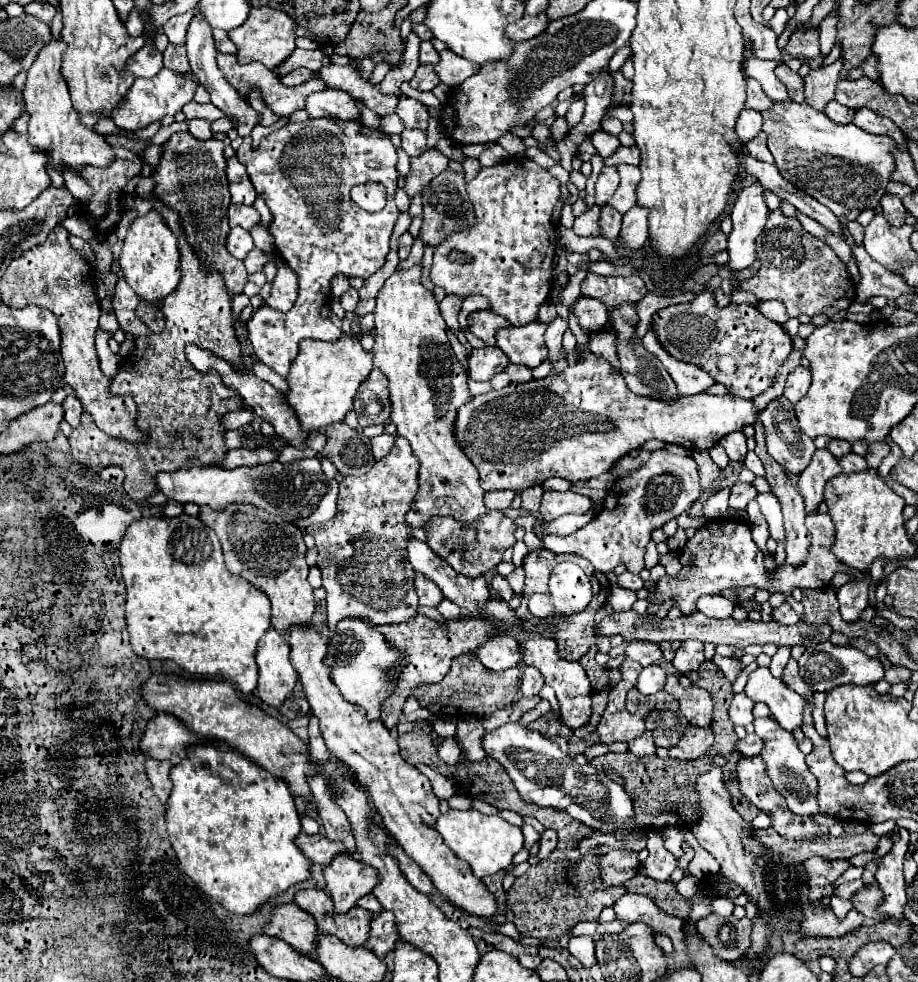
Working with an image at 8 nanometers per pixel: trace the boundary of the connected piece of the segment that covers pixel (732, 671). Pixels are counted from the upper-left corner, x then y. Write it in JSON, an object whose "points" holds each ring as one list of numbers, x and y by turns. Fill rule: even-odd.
{"points":[[714,654,714,664,724,672,724,676,734,684,734,680,738,678,738,672,742,670,742,666,740,666,740,662,736,662,736,660,732,660,732,658,724,658,724,656,720,656,720,654]]}

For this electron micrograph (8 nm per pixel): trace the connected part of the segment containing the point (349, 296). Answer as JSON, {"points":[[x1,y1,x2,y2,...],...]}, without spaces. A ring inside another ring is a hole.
{"points":[[350,288,348,292,342,294,342,308,346,312,354,312,356,310,356,304,358,304,358,290]]}

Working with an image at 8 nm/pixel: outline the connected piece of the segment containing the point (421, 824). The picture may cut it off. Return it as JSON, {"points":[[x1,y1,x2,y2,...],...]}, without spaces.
{"points":[[296,626,296,630,292,630,288,636,288,642,292,648,290,660,298,670,310,710,320,720,320,730,332,758,352,766,362,790,368,794,376,812,380,814,384,828,390,832,390,836,394,836,398,846,402,846,404,852,416,864,420,864,420,868,432,878,434,886,460,910,490,918,496,912,496,900,492,898,490,890,472,874,466,862,454,858,452,850,444,846,438,830,434,828,440,810,428,778,400,756,398,742,390,736,390,730,380,720,368,720,364,708,346,702,338,694,336,686,332,686,328,666,324,664,328,638,310,626]]}

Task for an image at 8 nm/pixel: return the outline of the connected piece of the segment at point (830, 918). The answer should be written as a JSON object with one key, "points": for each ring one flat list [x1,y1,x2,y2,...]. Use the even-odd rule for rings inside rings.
{"points":[[824,902,818,904,810,904,804,910,804,926,802,932,806,936,830,936,830,938,838,938,844,936,848,932,854,932,862,926,864,916,858,910,850,910,848,916,844,920,838,920,832,912,832,908,824,908]]}

